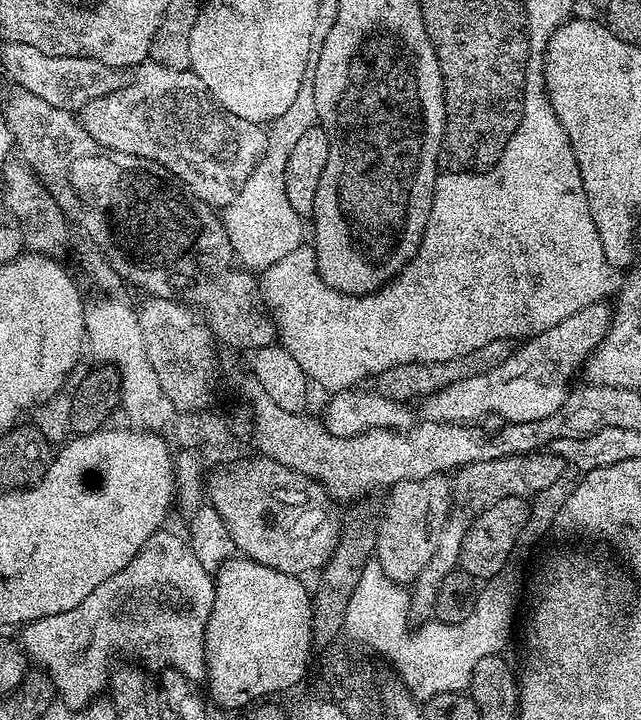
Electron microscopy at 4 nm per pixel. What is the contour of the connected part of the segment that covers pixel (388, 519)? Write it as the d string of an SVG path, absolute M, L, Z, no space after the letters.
M444 474L414 478L392 485L386 496L388 505L382 508L374 560L382 566L386 578L411 586L437 549L442 528L453 511L452 485Z

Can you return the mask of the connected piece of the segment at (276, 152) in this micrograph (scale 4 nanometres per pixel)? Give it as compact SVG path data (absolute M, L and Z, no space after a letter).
M319 52L309 53L309 57L306 60L306 70L303 71L302 83L298 88L297 97L294 98L290 108L286 110L286 114L274 118L267 125L264 152L256 162L256 169L252 171L250 178L246 178L238 198L234 198L234 202L230 202L228 207L223 209L222 219L224 221L225 237L230 242L233 257L245 269L263 270L268 268L274 262L278 262L278 258L286 258L286 254L290 254L290 250L298 250L305 243L305 221L294 210L294 206L290 206L290 198L286 198L284 175L286 174L286 158L290 158L290 150L294 150L294 146L298 143L298 138L302 138L302 134L306 134L306 130L317 127L318 124L319 116L314 97L314 75L315 71L318 70L319 55Z

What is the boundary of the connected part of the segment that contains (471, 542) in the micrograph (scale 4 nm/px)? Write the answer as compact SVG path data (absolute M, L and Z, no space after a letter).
M511 496L494 502L471 518L462 539L459 571L470 574L477 582L492 580L498 573L509 567L512 551L518 548L521 534L529 527L529 501L522 496Z

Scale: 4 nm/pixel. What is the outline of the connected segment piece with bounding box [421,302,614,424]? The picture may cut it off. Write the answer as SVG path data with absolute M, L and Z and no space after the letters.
M601 302L591 304L572 314L569 318L558 322L550 330L544 330L536 336L525 339L501 366L486 374L475 375L474 378L459 380L448 387L430 395L422 402L421 408L424 412L425 421L438 421L440 423L475 423L488 414L496 414L499 419L507 423L518 423L526 421L540 421L542 418L554 414L562 406L570 391L570 383L567 384L577 372L584 366L587 358L604 343L609 328L614 323L613 309L608 309L607 303Z

